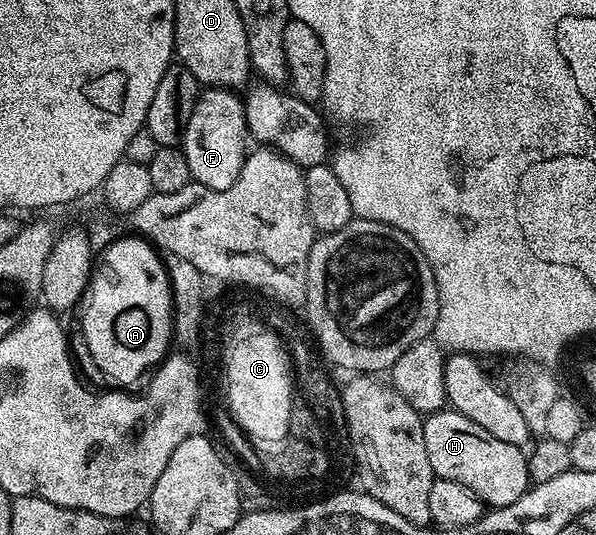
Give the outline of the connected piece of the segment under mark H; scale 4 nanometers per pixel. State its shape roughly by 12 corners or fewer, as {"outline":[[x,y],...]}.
{"outline":[[451,408],[424,418],[437,478],[488,508],[530,489],[528,455]]}

